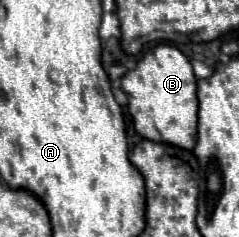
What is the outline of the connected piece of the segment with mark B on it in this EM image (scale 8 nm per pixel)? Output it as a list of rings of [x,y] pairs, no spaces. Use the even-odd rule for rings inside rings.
[[[158,44],[146,52],[138,66],[122,78],[122,90],[128,94],[128,110],[140,136],[152,142],[164,142],[184,150],[194,150],[198,128],[196,76],[190,60],[170,44]]]

